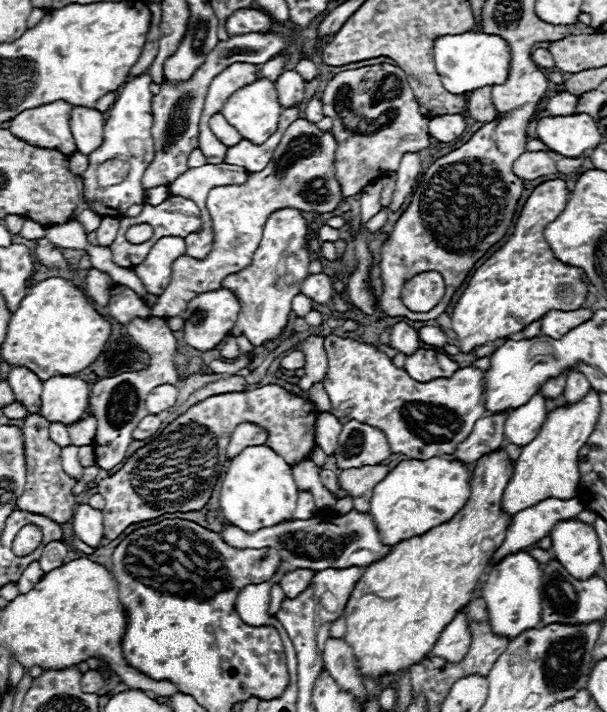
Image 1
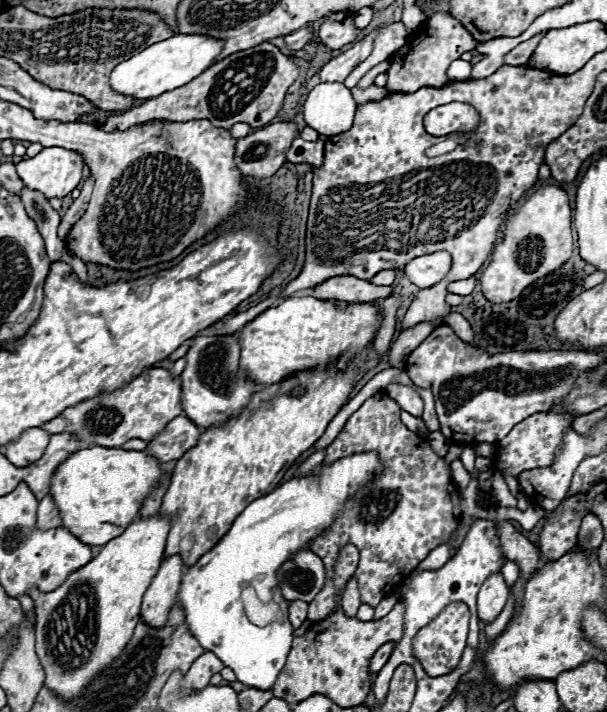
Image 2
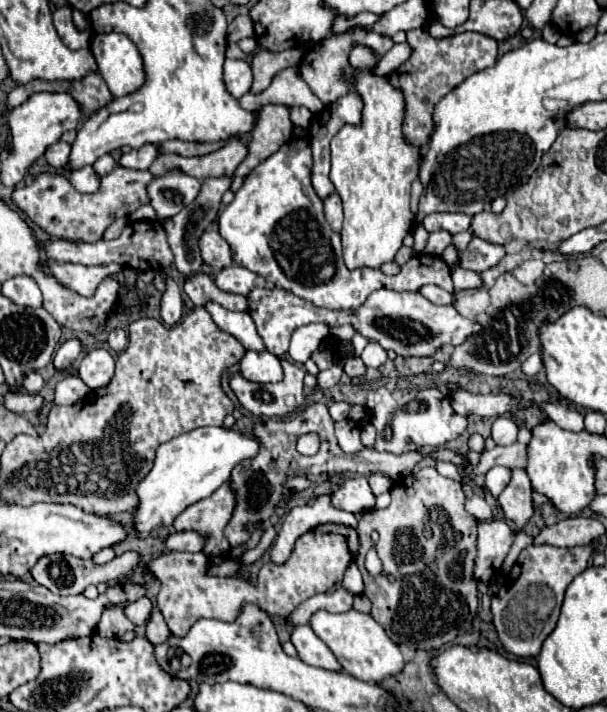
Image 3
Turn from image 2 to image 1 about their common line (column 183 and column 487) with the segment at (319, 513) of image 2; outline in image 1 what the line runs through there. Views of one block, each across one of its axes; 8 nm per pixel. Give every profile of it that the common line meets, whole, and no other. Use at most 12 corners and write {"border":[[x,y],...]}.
{"border":[[526,552],[490,570],[480,596],[492,630],[542,620],[542,568]]}

